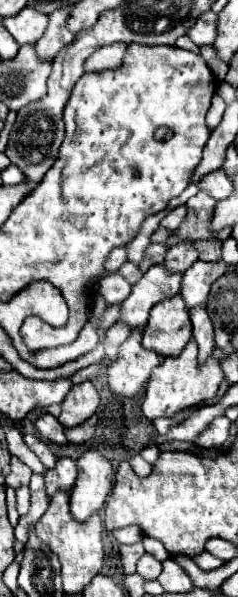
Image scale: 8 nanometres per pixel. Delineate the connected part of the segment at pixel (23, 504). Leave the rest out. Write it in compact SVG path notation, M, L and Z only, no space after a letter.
M28 486L18 488L16 496L18 496L18 512L20 512L20 516L26 516L28 508L30 508L30 490L28 490Z

